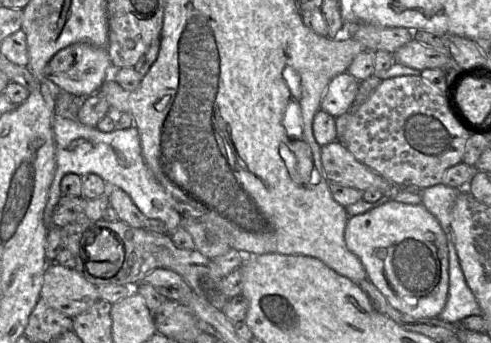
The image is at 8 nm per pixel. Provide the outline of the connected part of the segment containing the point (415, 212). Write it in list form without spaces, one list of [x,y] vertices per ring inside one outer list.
[[[389,199],[363,214],[348,218],[344,239],[365,268],[367,278],[401,313],[435,318],[443,311],[449,292],[449,250],[440,223],[421,204]]]

